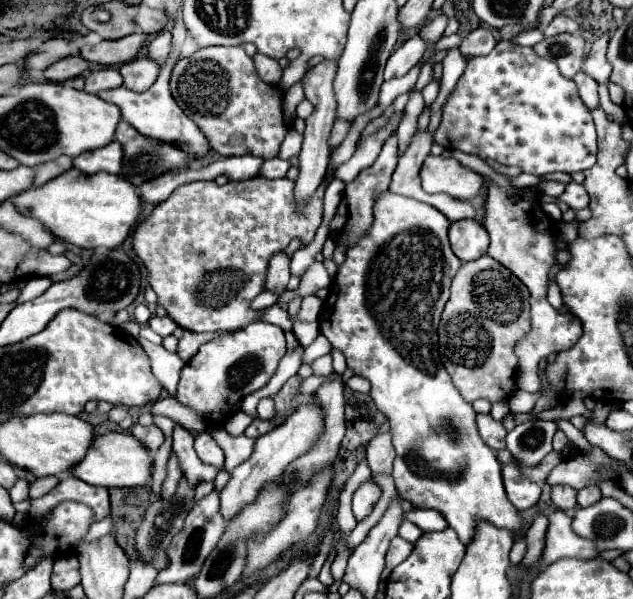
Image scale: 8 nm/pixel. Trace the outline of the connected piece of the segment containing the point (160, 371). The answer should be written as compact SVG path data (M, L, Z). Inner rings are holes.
M138 339L138 343L142 345L142 349L148 353L150 361L152 361L152 373L156 375L156 379L162 383L162 387L174 395L176 387L178 387L178 379L180 379L180 371L186 365L176 353L166 351L162 345L154 345L150 341Z

